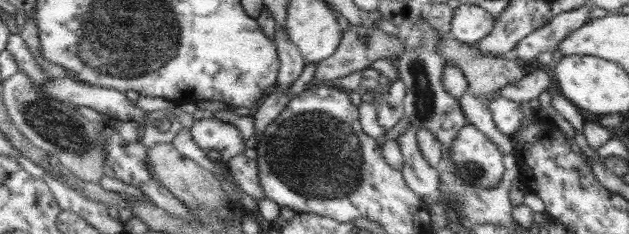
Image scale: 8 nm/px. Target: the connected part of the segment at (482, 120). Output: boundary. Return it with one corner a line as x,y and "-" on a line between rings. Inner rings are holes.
468,91
459,100
462,113
467,123
479,129
492,143
495,143
504,155
514,153
511,136
504,135
494,123
492,114
481,99
472,96

